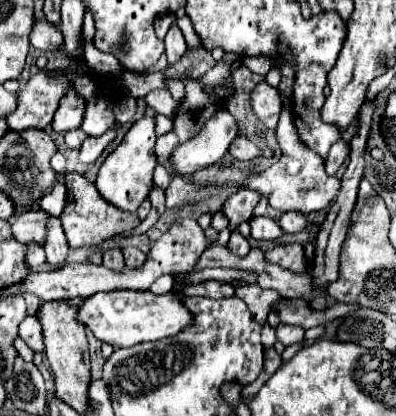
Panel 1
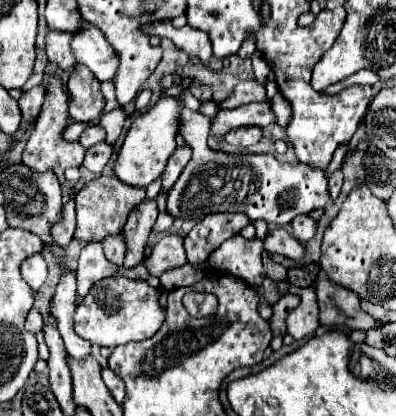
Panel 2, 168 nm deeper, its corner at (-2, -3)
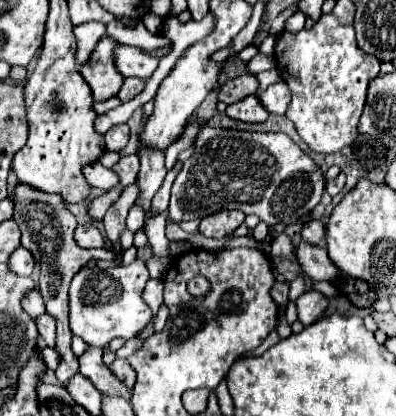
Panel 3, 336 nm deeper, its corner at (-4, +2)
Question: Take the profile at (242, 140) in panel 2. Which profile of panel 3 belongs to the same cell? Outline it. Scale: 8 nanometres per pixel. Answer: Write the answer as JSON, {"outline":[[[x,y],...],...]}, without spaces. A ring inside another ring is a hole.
{"outline":[[[254,95],[244,97],[242,101],[230,105],[226,109],[226,115],[230,119],[244,121],[244,123],[264,123],[268,119],[268,111],[258,103],[258,99]]]}

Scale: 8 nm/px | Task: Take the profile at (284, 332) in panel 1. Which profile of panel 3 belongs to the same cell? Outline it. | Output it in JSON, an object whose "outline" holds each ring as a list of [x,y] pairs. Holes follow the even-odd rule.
{"outline":[[[308,291],[308,293],[304,293],[304,295],[298,297],[298,301],[296,301],[298,321],[300,321],[304,327],[308,327],[310,323],[318,321],[318,317],[320,317],[322,311],[326,309],[326,305],[328,305],[328,301],[326,301],[326,297],[324,297],[322,293],[318,293],[318,291]]]}

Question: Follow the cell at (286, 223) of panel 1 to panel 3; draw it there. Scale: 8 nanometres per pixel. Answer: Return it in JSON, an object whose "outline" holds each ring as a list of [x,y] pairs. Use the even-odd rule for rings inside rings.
{"outline":[[[316,219],[304,223],[304,227],[302,227],[302,239],[306,243],[312,243],[312,245],[318,245],[318,241],[324,237],[324,233],[326,233],[324,223],[316,221]]]}

